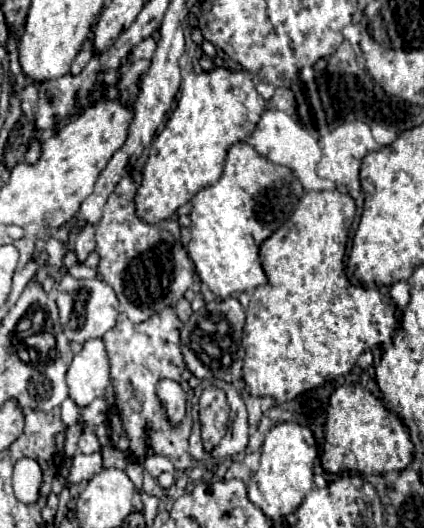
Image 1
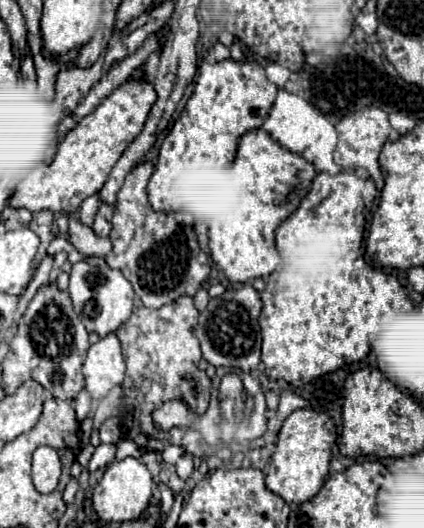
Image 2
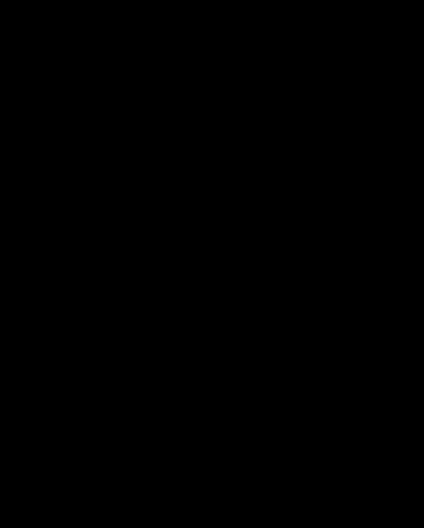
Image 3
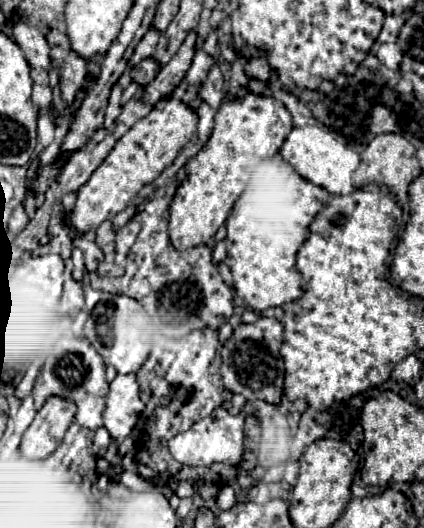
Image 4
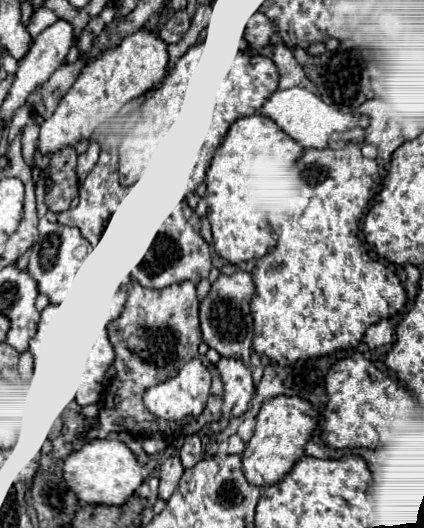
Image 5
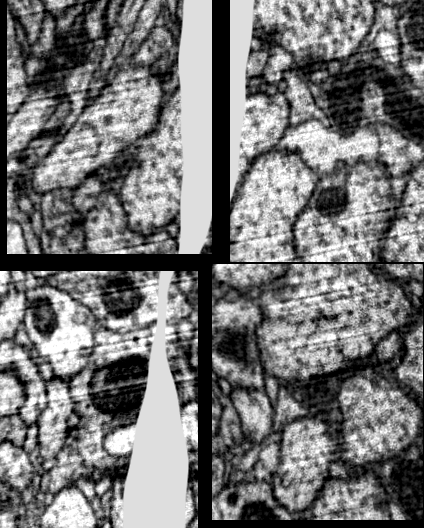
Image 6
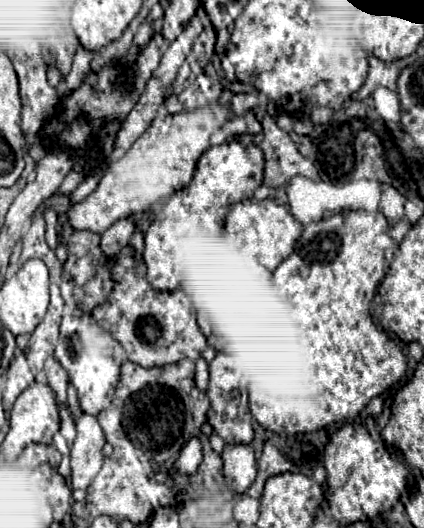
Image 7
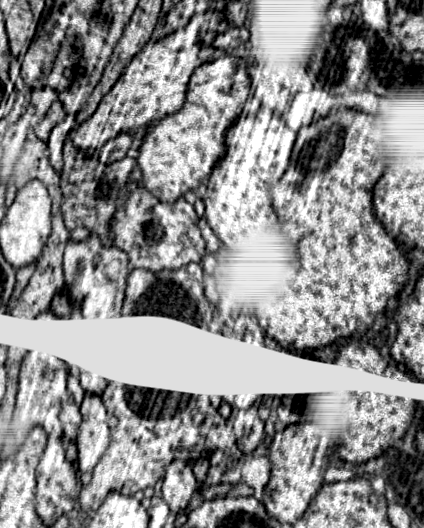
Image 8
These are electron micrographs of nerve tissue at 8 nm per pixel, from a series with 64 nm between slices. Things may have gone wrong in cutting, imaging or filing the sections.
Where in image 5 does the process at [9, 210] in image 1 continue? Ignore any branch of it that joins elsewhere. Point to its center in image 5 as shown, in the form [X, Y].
[140, 64]

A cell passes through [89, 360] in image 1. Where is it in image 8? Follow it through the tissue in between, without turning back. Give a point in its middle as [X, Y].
[93, 437]

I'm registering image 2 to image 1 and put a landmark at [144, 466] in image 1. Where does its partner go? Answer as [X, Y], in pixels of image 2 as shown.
[161, 452]

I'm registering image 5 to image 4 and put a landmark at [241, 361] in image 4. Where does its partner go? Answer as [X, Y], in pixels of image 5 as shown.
[214, 315]

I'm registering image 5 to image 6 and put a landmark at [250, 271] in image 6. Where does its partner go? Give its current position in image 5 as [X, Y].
[244, 245]

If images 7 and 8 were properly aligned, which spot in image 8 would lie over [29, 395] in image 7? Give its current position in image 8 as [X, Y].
[32, 363]

